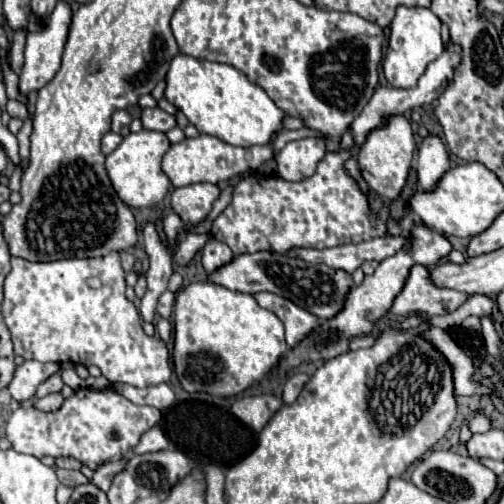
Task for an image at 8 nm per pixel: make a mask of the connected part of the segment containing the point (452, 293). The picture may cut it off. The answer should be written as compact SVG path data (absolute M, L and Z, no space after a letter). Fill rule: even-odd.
M415 264L415 268L411 268L407 276L407 284L393 300L391 312L403 318L417 312L423 312L429 316L443 316L443 314L455 312L465 300L467 300L467 294L463 292L435 286L429 280L429 270L425 266Z

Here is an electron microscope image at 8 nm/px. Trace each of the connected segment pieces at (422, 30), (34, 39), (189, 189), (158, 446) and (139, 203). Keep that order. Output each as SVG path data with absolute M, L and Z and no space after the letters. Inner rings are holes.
M397 8L395 20L389 26L389 44L383 58L383 72L391 86L413 88L427 64L443 52L441 20L429 8Z
M57 2L57 8L49 16L49 20L47 20L47 24L45 24L45 28L41 32L26 32L25 64L23 64L23 72L19 76L19 94L29 96L31 92L41 90L47 82L53 80L55 72L61 66L61 54L63 54L63 46L67 42L69 24L71 24L69 4Z
M191 184L183 188L175 188L171 194L171 208L181 216L183 222L197 224L201 222L211 204L219 198L219 188L215 184Z
M153 426L151 430L147 430L141 436L141 442L135 448L135 454L147 454L147 452L157 452L157 450L165 450L169 446L163 430L159 426Z
M131 132L123 138L123 142L107 156L105 168L109 174L109 180L117 192L117 196L129 206L129 208L149 208L157 206L169 192L169 178L161 170L161 158L169 150L169 140L163 132Z

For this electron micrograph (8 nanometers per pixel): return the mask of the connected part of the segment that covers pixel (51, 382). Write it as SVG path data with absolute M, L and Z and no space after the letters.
M57 372L55 376L51 376L49 380L45 380L45 382L37 388L35 400L43 398L43 396L47 396L47 394L51 394L51 392L61 392L61 388L63 388L63 380L61 380L61 374Z

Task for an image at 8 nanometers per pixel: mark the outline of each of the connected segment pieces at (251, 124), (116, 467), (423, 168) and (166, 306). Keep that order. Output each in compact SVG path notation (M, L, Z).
M177 54L169 64L165 84L165 98L177 106L199 132L211 134L227 144L245 148L267 144L269 138L281 130L283 110L279 110L265 90L251 84L235 66Z
M119 460L119 462L107 462L107 464L99 466L99 468L95 470L91 482L93 482L97 488L101 488L101 490L103 490L103 488L109 488L113 476L123 468L123 462L125 462L125 460Z
M429 134L419 146L419 164L417 164L419 184L423 186L423 190L431 190L447 170L449 170L447 148L437 134Z
M165 290L161 296L159 296L159 302L157 302L157 314L161 318L171 318L171 312L173 312L173 304L175 304L175 294Z

